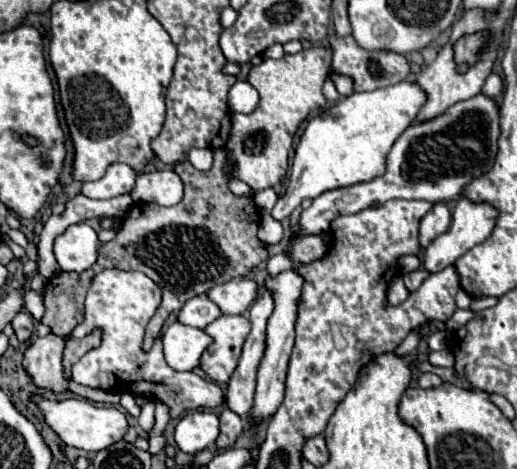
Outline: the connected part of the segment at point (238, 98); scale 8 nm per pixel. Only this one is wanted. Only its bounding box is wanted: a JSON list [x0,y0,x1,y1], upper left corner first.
[227,81,259,113]

